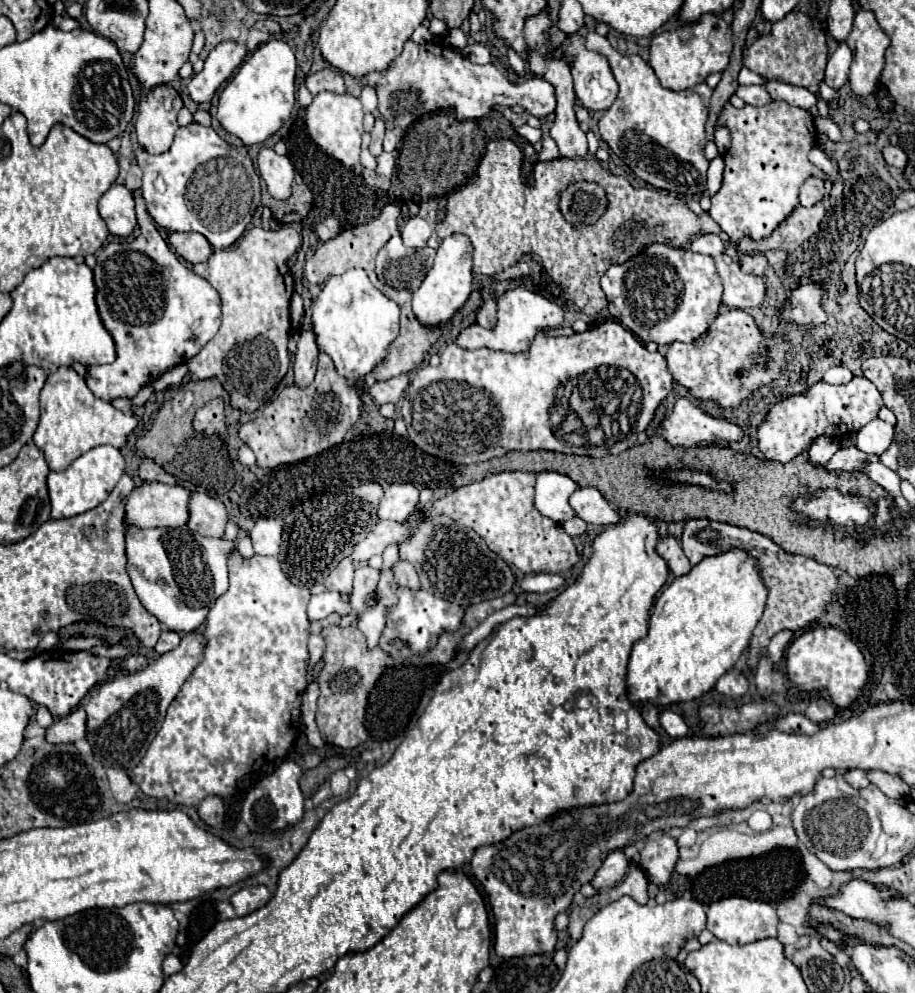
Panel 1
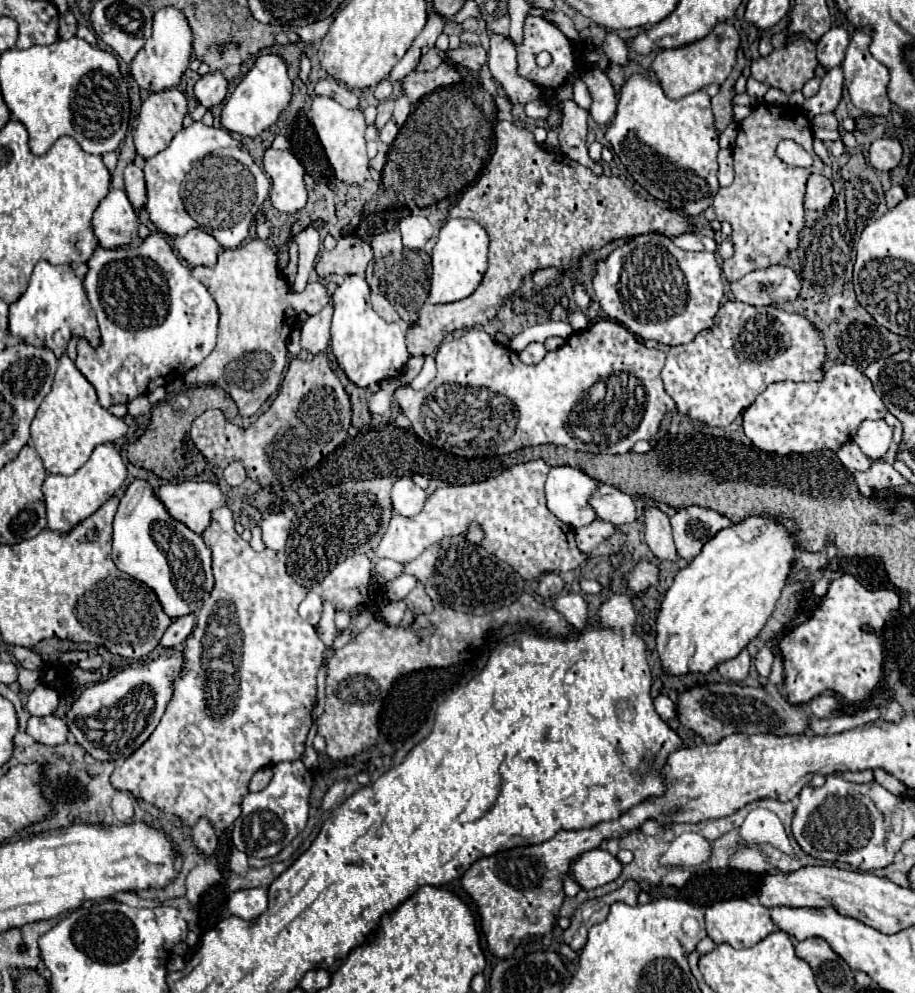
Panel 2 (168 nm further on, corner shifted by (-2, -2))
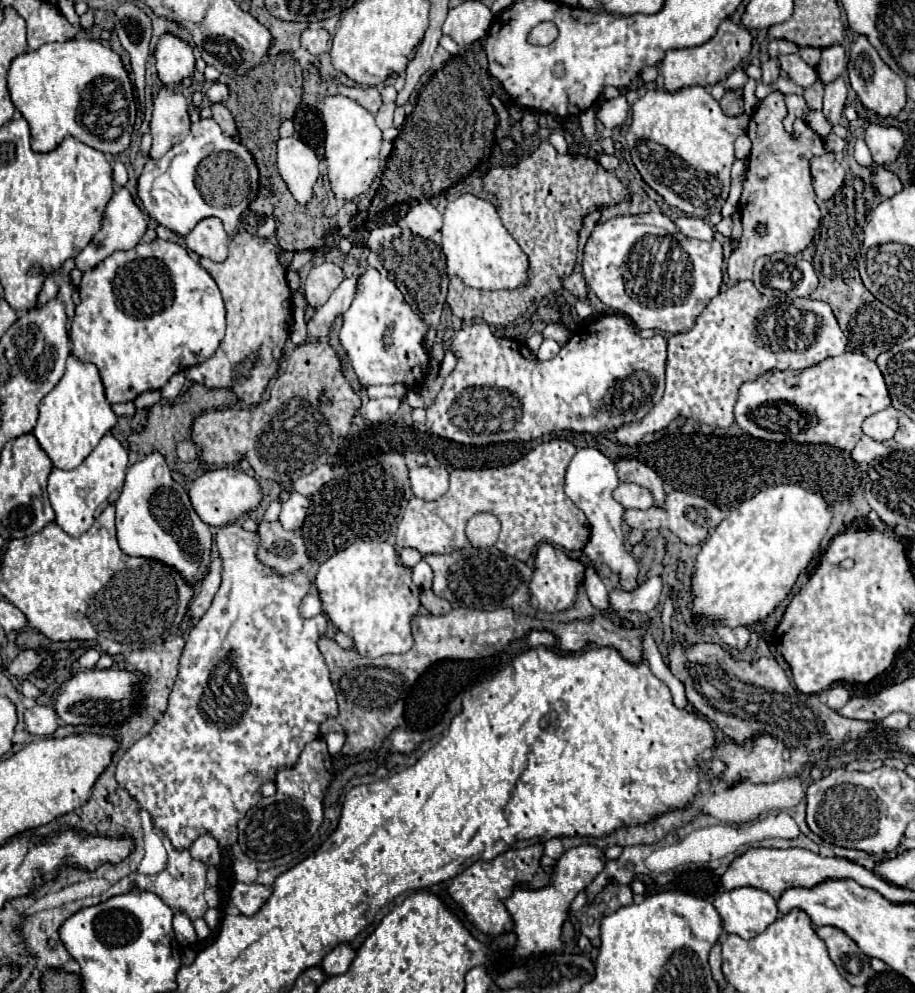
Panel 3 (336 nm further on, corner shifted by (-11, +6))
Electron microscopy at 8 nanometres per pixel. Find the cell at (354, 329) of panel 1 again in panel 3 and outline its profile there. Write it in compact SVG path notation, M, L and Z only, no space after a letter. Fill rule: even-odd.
M367 268L367 272L359 278L353 304L343 314L339 340L347 350L349 362L363 388L371 384L403 384L405 388L419 388L423 386L429 370L429 350L423 344L427 330L429 324L413 312L395 282L379 270ZM389 328L393 328L389 336L391 346L385 346L383 338Z

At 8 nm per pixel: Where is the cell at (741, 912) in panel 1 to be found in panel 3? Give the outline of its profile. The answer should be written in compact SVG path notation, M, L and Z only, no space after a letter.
M751 886L719 890L713 905L723 918L725 934L737 934L745 940L755 938L781 916L775 900L767 892Z

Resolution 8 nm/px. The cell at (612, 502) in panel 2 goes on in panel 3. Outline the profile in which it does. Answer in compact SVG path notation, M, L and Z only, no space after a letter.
M619 484L615 490L615 498L623 504L623 508L641 508L647 510L653 506L653 496L647 488L639 484Z

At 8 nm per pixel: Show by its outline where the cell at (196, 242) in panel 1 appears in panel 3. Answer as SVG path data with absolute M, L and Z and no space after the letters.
M203 218L187 236L187 248L199 254L201 258L209 258L213 262L223 262L227 258L229 236L219 218Z

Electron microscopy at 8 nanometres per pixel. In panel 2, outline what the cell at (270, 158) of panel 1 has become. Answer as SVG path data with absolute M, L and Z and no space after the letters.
M268 148L264 154L264 170L272 178L270 200L272 206L280 212L296 212L306 204L304 188L304 168L288 152Z

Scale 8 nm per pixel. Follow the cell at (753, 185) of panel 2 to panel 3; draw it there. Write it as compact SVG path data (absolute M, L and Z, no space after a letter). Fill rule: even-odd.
M779 90L771 92L765 100L759 102L755 114L751 116L747 136L753 142L749 154L749 168L745 174L745 188L739 200L739 214L743 222L743 234L739 246L731 252L727 260L727 276L733 282L749 280L753 274L753 264L765 254L785 252L799 254L803 252L819 226L821 212L815 202L815 192L811 184L809 160L813 156L825 154L823 138L813 132L805 120L795 120L793 134L783 130L783 118L787 116L787 106ZM757 224L767 224L769 232L757 236L753 230Z

